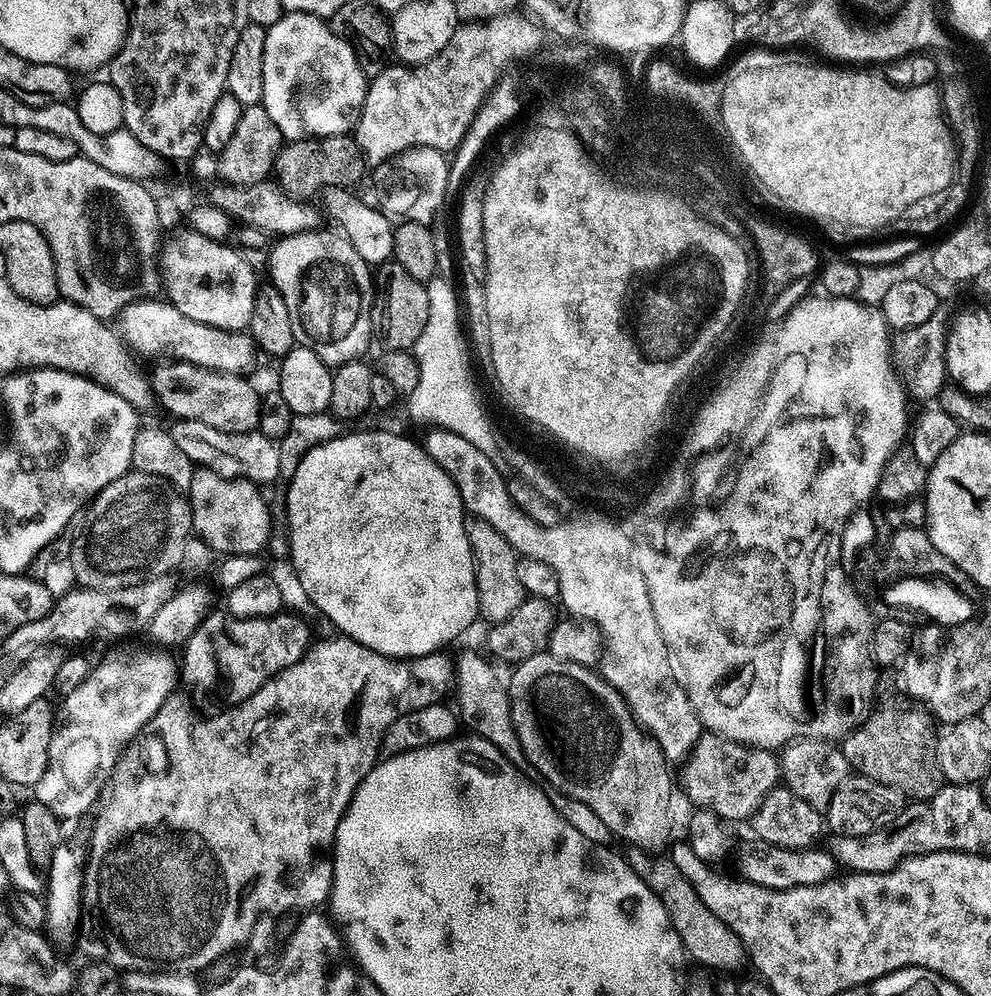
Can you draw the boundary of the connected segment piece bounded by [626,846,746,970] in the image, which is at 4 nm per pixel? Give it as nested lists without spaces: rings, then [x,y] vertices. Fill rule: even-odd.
[[[637,846],[627,850],[629,852],[626,852],[626,859],[634,874],[638,874],[638,878],[642,878],[642,882],[646,882],[646,886],[650,886],[653,894],[666,906],[666,914],[682,942],[689,961],[696,963],[697,960],[708,968],[724,967],[724,970],[736,970],[732,968],[740,968],[746,964],[746,953],[736,932],[730,930],[730,926],[726,926],[722,918],[717,918],[715,914],[710,914],[710,910],[706,910],[706,902],[698,898],[698,890],[694,890],[694,886],[686,882],[682,870],[674,866],[671,858]]]

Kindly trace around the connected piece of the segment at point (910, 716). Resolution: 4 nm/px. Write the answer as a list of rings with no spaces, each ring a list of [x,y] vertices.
[[[888,674],[877,675],[874,707],[843,737],[844,756],[848,759],[849,769],[859,775],[894,786],[909,797],[924,802],[942,787],[936,757],[938,728],[932,713],[909,699],[893,677],[892,680]]]

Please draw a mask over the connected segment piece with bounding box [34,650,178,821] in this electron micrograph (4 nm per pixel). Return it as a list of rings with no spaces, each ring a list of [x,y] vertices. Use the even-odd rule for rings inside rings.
[[[155,651],[136,661],[108,656],[93,667],[78,690],[63,697],[64,721],[59,721],[52,734],[49,767],[34,785],[35,799],[46,804],[56,816],[65,821],[76,820],[97,807],[121,752],[142,726],[158,714],[162,702],[177,691],[177,661],[172,661],[167,651]]]

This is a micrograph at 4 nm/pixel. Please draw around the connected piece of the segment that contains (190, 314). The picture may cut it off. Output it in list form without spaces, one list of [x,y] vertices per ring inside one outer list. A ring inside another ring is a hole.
[[[184,230],[172,240],[172,248],[162,252],[162,280],[166,285],[167,299],[186,318],[227,332],[245,331],[252,323],[257,269],[245,262],[240,253],[227,243],[211,240],[202,234]]]

